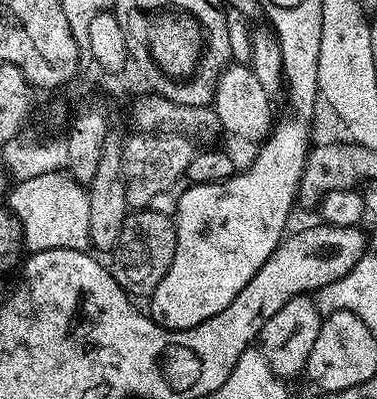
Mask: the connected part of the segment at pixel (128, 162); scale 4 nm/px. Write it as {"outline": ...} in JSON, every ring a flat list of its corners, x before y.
{"outline":[[135,132,125,140,123,149,123,179,127,187,127,203,131,210,147,210,151,203,161,198,176,183,176,178,187,176,190,161,196,155,197,144,186,135,156,135]]}

